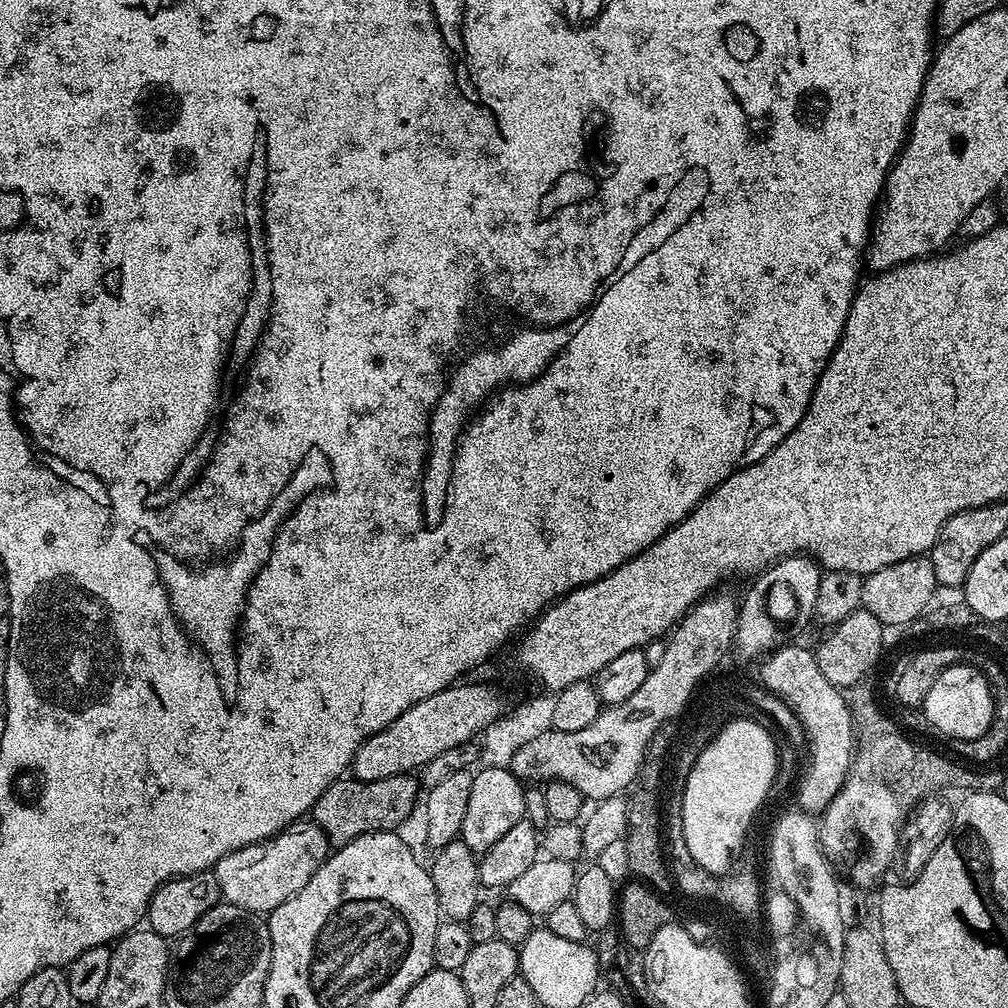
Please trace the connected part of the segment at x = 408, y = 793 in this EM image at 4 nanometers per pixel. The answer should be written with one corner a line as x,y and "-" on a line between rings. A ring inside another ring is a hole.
412,774
382,778
374,782
341,778
326,786
326,790
322,790
320,797
312,804
310,820
324,831
329,845
338,849
349,844
354,838
371,832
396,832
399,824
407,822
412,807
415,804
417,807
421,792
417,777

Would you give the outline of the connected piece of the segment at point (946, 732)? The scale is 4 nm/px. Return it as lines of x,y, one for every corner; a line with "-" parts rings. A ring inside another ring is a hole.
961,662
951,664
938,678
934,678
934,686
930,686
930,694
926,694
926,702
922,715
936,727
940,736
952,742
974,740
990,729
995,716
995,702
992,698
992,685
988,684
981,669
975,664

